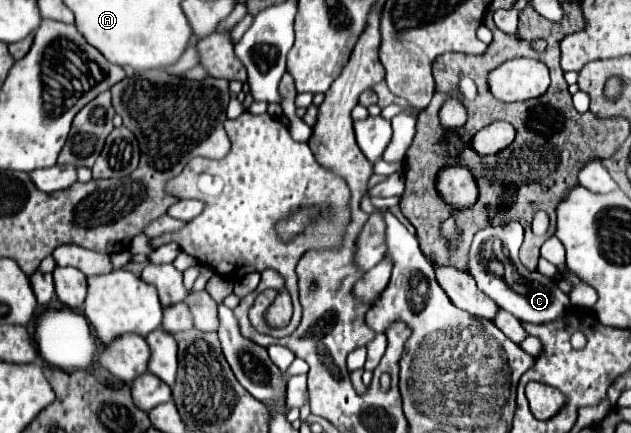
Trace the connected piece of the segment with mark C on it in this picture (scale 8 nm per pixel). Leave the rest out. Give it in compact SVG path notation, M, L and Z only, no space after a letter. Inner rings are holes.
M509 222L509 224L501 224L501 226L487 226L483 230L479 230L471 242L471 248L469 248L469 262L467 262L467 274L471 274L477 282L477 288L487 294L499 308L507 310L509 314L513 314L515 318L519 318L521 322L551 322L555 320L557 316L561 316L561 312L565 312L569 308L569 298L567 294L563 294L557 284L539 274L539 272L529 272L521 262L519 262L519 249L524 239L524 229L519 222ZM493 242L501 242L503 246L503 254L507 256L507 260L511 260L513 268L517 270L517 274L521 276L519 282L515 284L507 284L507 280L503 278L503 274L495 274L491 270L491 254L487 252L489 250L489 244Z

